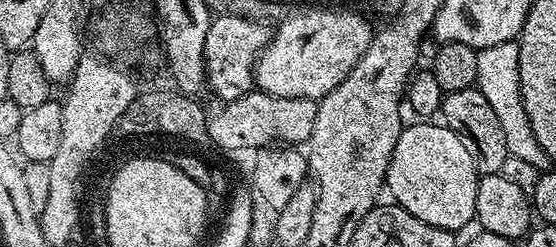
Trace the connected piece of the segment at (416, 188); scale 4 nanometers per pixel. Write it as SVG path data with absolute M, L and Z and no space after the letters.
M444 123L417 124L421 125L406 124L402 128L395 151L391 151L385 172L387 193L396 204L415 215L415 219L423 219L423 223L431 223L431 227L458 231L477 216L475 195L479 174L475 159L471 159L467 147L463 147L463 139Z

